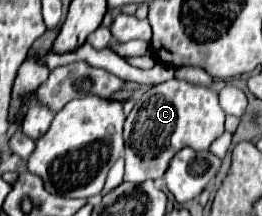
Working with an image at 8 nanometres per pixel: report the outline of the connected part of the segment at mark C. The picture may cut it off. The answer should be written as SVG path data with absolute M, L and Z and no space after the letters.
M180 79L154 85L146 93L134 97L134 107L124 121L124 181L144 183L146 179L160 179L170 159L182 147L206 151L222 133L224 111L218 105L218 93L214 89Z

